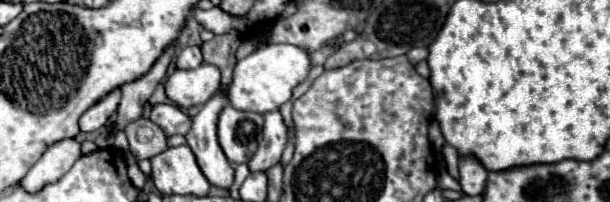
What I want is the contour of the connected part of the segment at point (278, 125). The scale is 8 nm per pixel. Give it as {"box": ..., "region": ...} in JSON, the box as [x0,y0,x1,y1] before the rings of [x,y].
{"box":[249,110,287,172],"region":[[[277,110],[267,112],[265,124],[263,124],[263,142],[259,144],[255,156],[249,160],[249,170],[265,172],[273,164],[277,164],[281,160],[285,142],[287,142],[287,126],[285,126],[281,114]]]}

